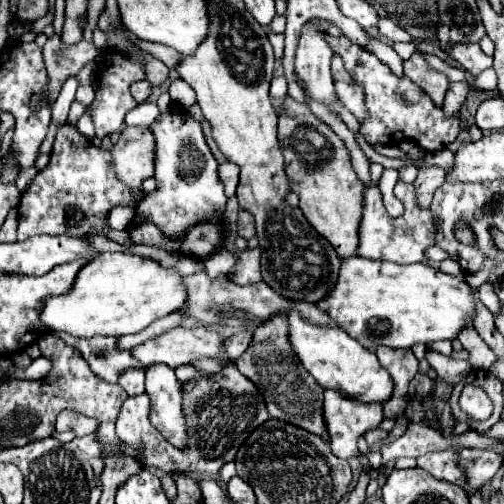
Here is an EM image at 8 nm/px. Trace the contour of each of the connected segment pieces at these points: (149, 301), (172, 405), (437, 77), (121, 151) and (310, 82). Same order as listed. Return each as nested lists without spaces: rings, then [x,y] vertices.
[[[129,251],[101,253],[79,271],[71,293],[45,301],[41,319],[51,327],[51,331],[65,331],[75,337],[121,337],[137,333],[155,319],[179,311],[185,301],[187,289],[183,277],[175,269],[163,269],[157,261],[143,255],[133,255]]]
[[[151,365],[145,371],[145,387],[151,397],[151,423],[173,447],[183,449],[187,445],[187,423],[183,419],[181,397],[183,387],[179,385],[173,369]]]
[[[415,51],[407,61],[403,61],[403,71],[413,83],[423,87],[423,91],[427,91],[427,95],[431,95],[435,103],[443,103],[443,97],[449,87],[449,79],[437,69],[433,69],[425,61],[423,53]]]
[[[125,127],[119,141],[111,149],[117,177],[135,191],[137,199],[141,193],[141,183],[155,173],[153,151],[155,137],[151,135],[149,127]]]
[[[311,21],[303,25],[295,51],[295,69],[307,85],[307,99],[315,99],[325,107],[331,107],[331,103],[337,101],[337,95],[331,79],[333,51],[325,39],[325,33],[327,31],[323,27]]]

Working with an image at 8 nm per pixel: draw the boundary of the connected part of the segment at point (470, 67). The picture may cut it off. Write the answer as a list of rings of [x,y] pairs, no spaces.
[[[453,45],[449,51],[447,51],[449,57],[453,57],[455,61],[461,63],[461,67],[465,71],[469,71],[473,77],[477,77],[481,71],[493,67],[493,57],[485,55],[479,45]]]

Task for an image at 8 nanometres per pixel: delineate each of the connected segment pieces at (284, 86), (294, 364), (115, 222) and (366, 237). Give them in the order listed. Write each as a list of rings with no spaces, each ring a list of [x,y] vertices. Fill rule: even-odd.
[[[284,76],[274,77],[269,94],[273,99],[285,98],[288,94],[288,83]]]
[[[281,313],[255,329],[249,349],[235,359],[235,367],[259,387],[273,419],[303,427],[305,431],[327,439],[327,427],[323,427],[323,387],[295,359],[297,355],[287,341],[287,317]]]
[[[115,207],[111,209],[109,213],[109,229],[115,229],[115,231],[123,231],[131,219],[135,217],[135,207]]]
[[[399,181],[399,201],[405,205],[405,213],[401,217],[389,217],[379,187],[371,185],[365,191],[365,205],[363,205],[363,219],[359,229],[359,255],[365,259],[381,259],[393,263],[419,263],[425,259],[427,247],[435,245],[435,223],[431,219],[429,209],[421,209],[417,205],[415,187]]]

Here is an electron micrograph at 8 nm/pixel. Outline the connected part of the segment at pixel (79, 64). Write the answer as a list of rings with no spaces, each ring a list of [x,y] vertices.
[[[53,35],[47,39],[47,43],[43,45],[43,59],[45,59],[45,67],[49,73],[49,87],[51,87],[51,103],[57,101],[63,83],[67,81],[67,77],[75,75],[85,67],[89,61],[97,59],[97,49],[93,45],[93,41],[81,40],[71,47],[67,47],[67,51],[63,51],[63,55],[59,55],[59,51],[63,51],[63,43],[59,39],[59,35]]]

